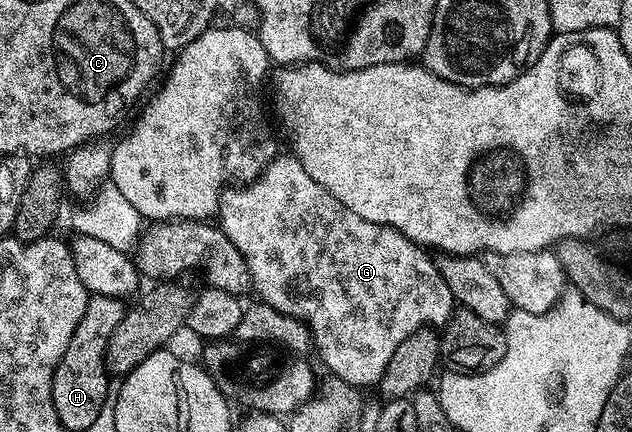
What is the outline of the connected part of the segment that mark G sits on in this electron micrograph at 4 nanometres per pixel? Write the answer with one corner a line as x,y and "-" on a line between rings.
292,154
274,156
272,162
257,175
255,180
248,181
244,186
233,186
222,191
221,205
217,208
216,219
219,221
219,227
223,230
223,234
227,234
227,238
231,238
231,242
235,242
239,254
243,254
243,258
247,262
252,291
254,293
257,291
261,295
258,296
260,303
275,306
275,310
288,316
294,316
296,320
302,320
313,336
315,352
321,355
322,362
329,367
328,371
343,382
354,384
357,388
364,389
365,384
376,385
380,381
383,370
387,370
387,362
391,362
391,354
395,354
395,350
399,347
399,342
403,342
403,338
415,334
421,328
443,326
455,311
455,301
451,290
447,290
447,282
443,282
434,257
429,257
432,255
426,249
419,244
412,244
407,237
399,234
391,226
372,224
367,222
367,218
359,218
359,214
347,210
347,206
343,206
335,198
331,198
331,194
327,194
327,190
323,190
323,186
319,186
319,182
315,182
315,178
311,178
311,174
307,174
307,170
303,170
303,166

